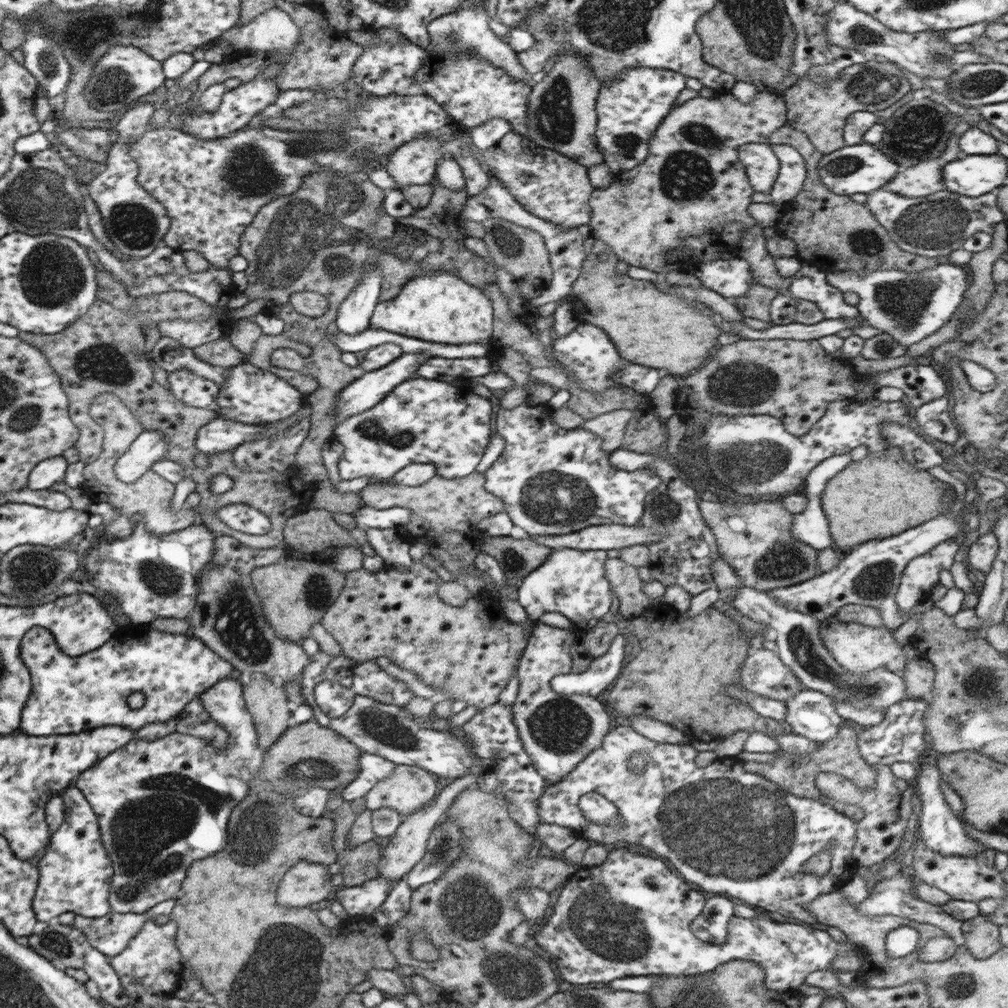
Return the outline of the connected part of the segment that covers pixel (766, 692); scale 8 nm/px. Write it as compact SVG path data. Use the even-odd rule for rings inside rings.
M750 650L741 669L741 682L752 693L786 702L805 687L773 650Z

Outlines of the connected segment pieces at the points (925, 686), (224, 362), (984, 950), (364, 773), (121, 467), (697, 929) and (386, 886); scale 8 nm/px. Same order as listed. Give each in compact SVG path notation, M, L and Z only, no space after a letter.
M916 658L907 662L901 678L905 682L908 698L928 700L934 686L936 669L927 659Z
M218 338L214 342L206 342L193 348L194 355L213 366L225 369L232 368L244 362L244 354L234 346L228 338Z
M982 914L963 921L962 934L965 938L963 949L968 950L978 960L987 959L1002 947L999 926L990 922Z
M364 753L358 757L360 772L358 776L342 790L342 798L346 801L362 798L384 777L388 777L396 764L376 754Z
M145 430L134 443L130 450L120 456L115 463L115 476L125 483L138 480L150 466L158 460L164 459L168 450L168 439L158 430Z
M722 896L710 898L696 919L691 922L691 929L702 941L712 944L722 944L726 941L726 926L732 918L734 904Z
M376 877L355 887L341 886L335 889L331 896L334 901L339 901L342 904L349 916L356 914L372 915L380 910L380 906L384 904L391 887L390 879Z

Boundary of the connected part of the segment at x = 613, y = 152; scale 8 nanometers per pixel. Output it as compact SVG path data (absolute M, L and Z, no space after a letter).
M630 68L620 72L620 76L612 78L610 82L601 84L595 104L598 118L595 136L599 152L604 156L603 163L610 167L614 176L640 165L648 157L652 138L666 116L675 108L674 100L686 88L686 80L686 75L668 69Z

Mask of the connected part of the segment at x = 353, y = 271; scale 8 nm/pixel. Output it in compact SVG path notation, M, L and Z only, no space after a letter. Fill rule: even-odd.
M336 172L309 174L303 178L299 190L266 203L262 210L256 214L254 220L246 226L240 238L239 255L244 256L249 263L245 270L248 286L244 293L249 300L263 298L265 304L262 312L279 317L285 322L283 336L294 341L300 337L298 342L306 343L312 349L312 354L309 357L304 357L292 348L277 348L270 355L270 363L276 367L300 371L302 374L309 373L319 382L319 392L306 398L306 402L312 408L312 414L309 416L311 427L295 456L296 467L300 468L300 476L304 481L308 481L314 486L328 476L323 461L322 446L332 439L334 428L340 421L340 418L334 415L337 396L355 379L352 376L352 367L340 359L343 352L327 338L326 328L330 322L337 319L340 303L360 283L362 273L366 271L366 265L380 264L382 290L380 290L379 300L382 301L396 297L400 293L400 289L404 287L404 283L408 279L412 279L412 276L436 271L436 269L452 271L460 279L468 281L484 291L486 291L488 283L498 284L496 266L487 264L483 258L467 250L464 244L465 236L460 232L458 216L468 200L467 190L465 188L461 190L445 188L441 186L437 176L433 178L430 186L433 189L433 196L424 208L415 209L414 214L409 217L394 218L384 210L383 202L387 192L375 186L366 172L351 172L345 176ZM303 290L318 292L322 296L326 296L329 302L328 310L322 316L308 317L294 310L289 300L289 294Z

